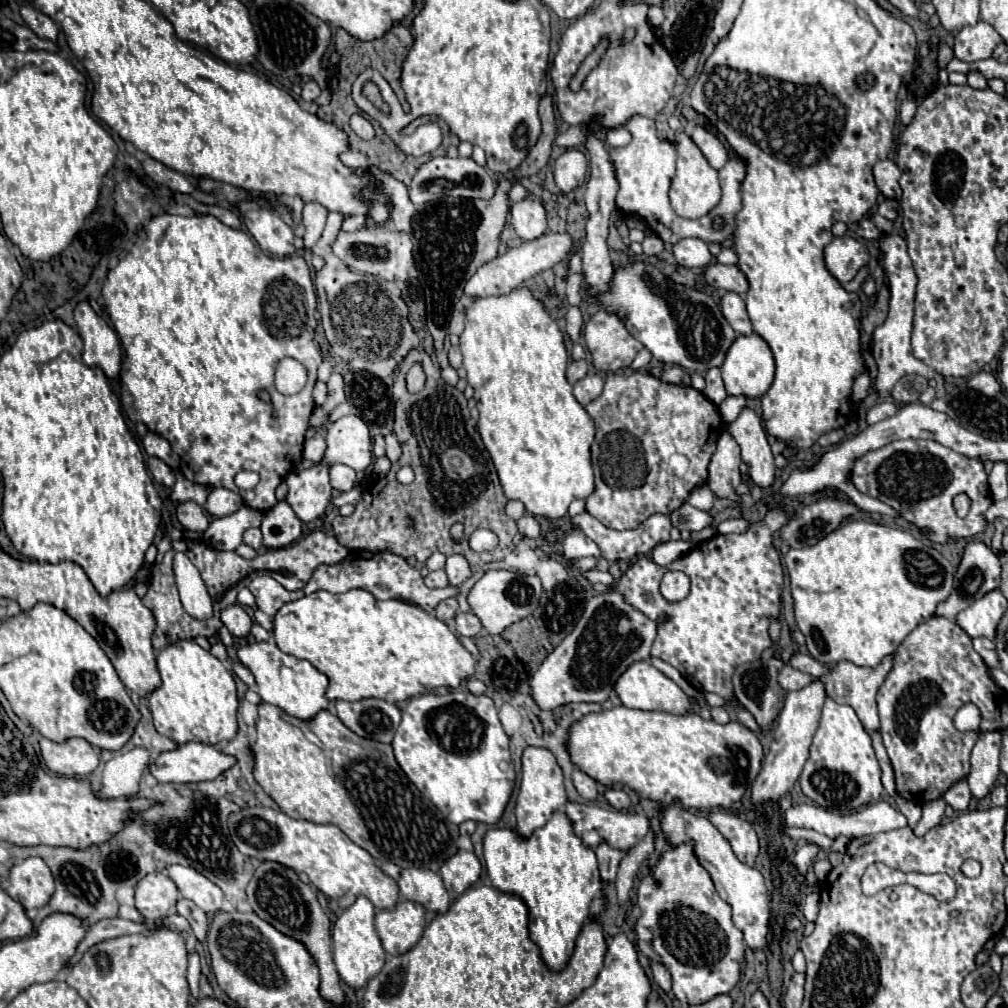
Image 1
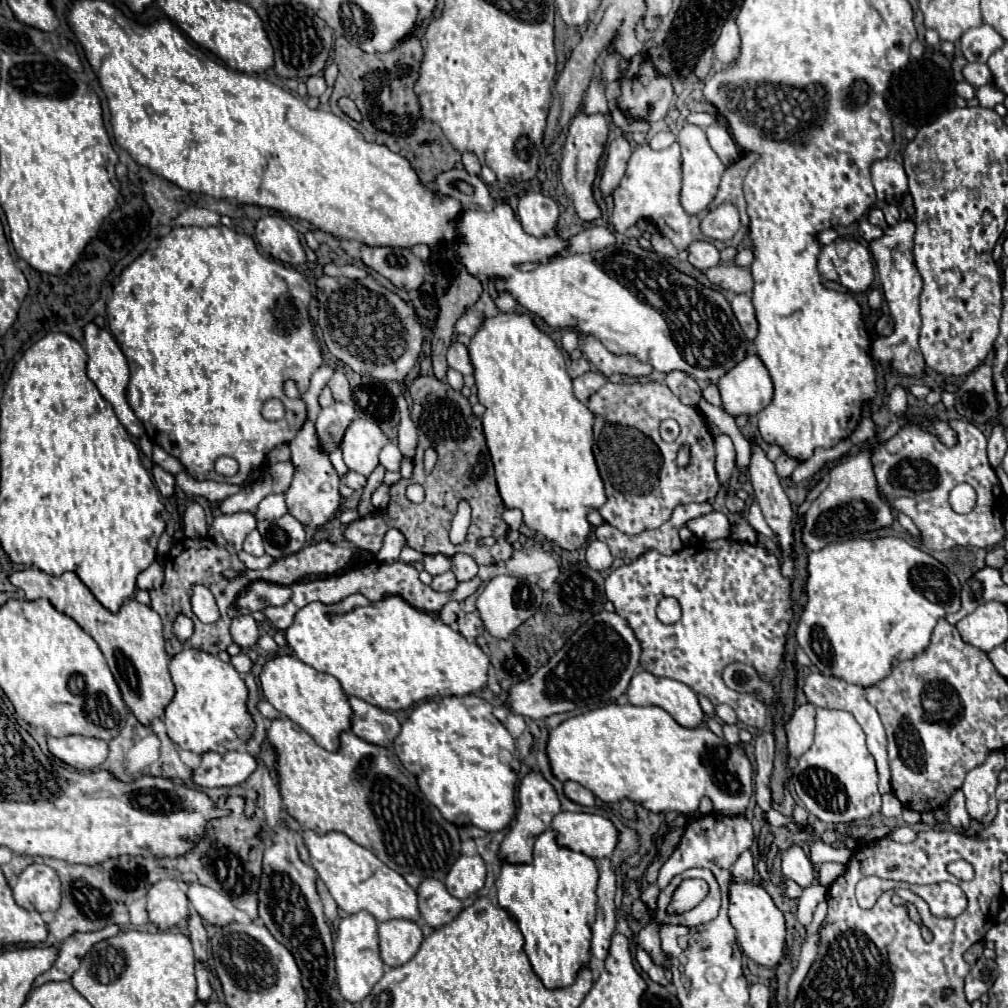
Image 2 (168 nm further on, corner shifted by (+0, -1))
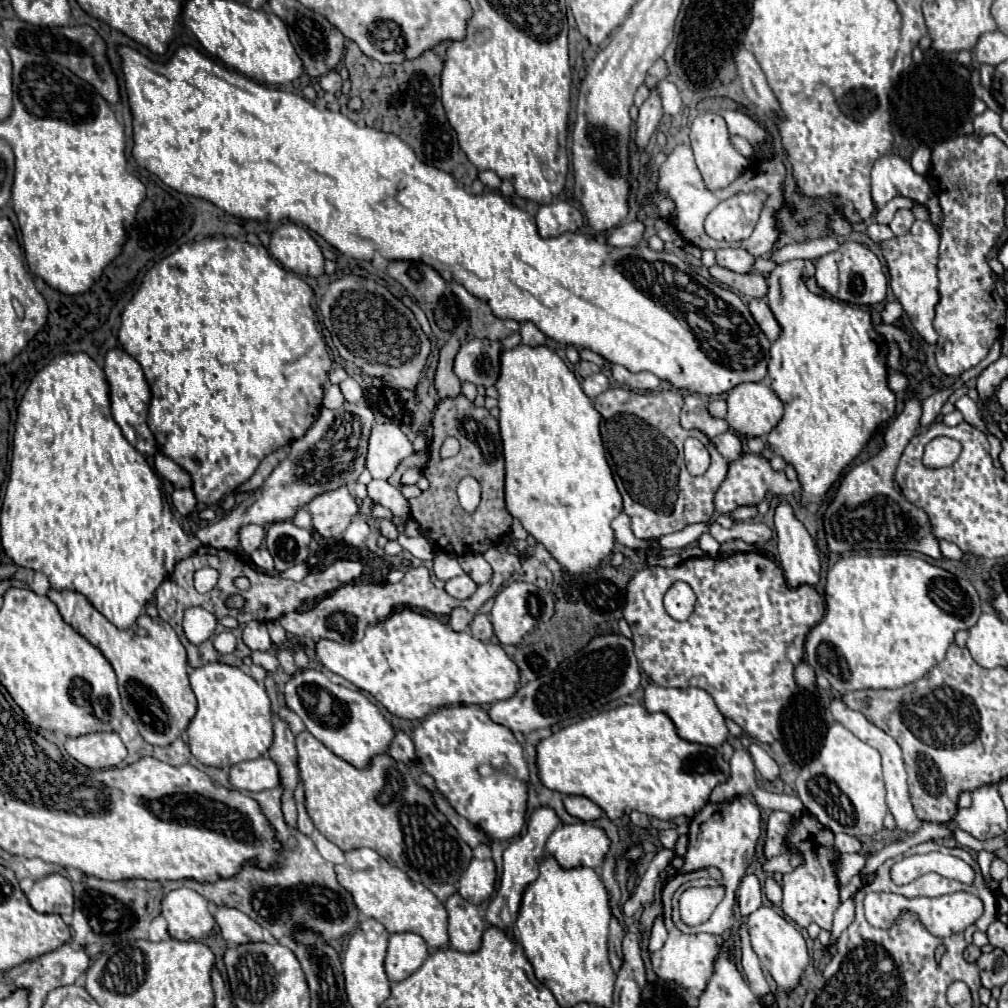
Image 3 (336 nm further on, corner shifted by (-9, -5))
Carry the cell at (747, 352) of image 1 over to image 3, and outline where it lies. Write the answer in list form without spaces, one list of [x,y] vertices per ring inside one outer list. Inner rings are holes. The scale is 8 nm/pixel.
[[[740,383],[728,391],[728,425],[748,437],[770,433],[782,417],[782,401],[766,383]]]

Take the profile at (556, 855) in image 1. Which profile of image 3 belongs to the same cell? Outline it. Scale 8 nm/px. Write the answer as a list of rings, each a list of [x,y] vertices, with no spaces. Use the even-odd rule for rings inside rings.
[[[552,855],[544,857],[544,861],[540,863],[538,879],[524,889],[520,913],[514,927],[518,933],[520,945],[534,967],[536,979],[552,991],[552,995],[562,1007],[574,1007],[580,1001],[586,1001],[590,1005],[610,1007],[614,979],[616,979],[608,963],[608,945],[606,945],[610,917],[612,917],[612,911],[608,905],[608,895],[600,875],[594,869],[590,867],[564,869],[558,865],[558,861]]]

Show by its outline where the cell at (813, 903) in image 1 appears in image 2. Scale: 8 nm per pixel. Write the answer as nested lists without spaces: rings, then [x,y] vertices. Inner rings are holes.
[[[825,863],[821,867],[821,873],[819,873],[819,881],[821,885],[831,885],[831,881],[835,881],[835,877],[843,875],[845,873],[845,865],[839,865],[839,863]]]

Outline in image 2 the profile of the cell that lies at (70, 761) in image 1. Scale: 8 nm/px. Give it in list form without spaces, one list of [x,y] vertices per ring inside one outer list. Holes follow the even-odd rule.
[[[67,735],[59,739],[49,737],[47,743],[53,757],[65,761],[67,765],[79,771],[99,767],[109,755],[107,741],[95,737],[83,737],[83,735]]]

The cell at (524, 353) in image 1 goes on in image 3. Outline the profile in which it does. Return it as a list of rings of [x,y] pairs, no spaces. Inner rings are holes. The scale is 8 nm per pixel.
[[[520,343],[514,349],[504,349],[500,353],[500,375],[494,387],[498,391],[498,423],[506,459],[506,509],[562,563],[568,577],[578,579],[612,553],[614,533],[610,521],[622,513],[622,497],[606,463],[600,437],[600,413],[584,395],[564,359],[546,345],[530,347]]]

